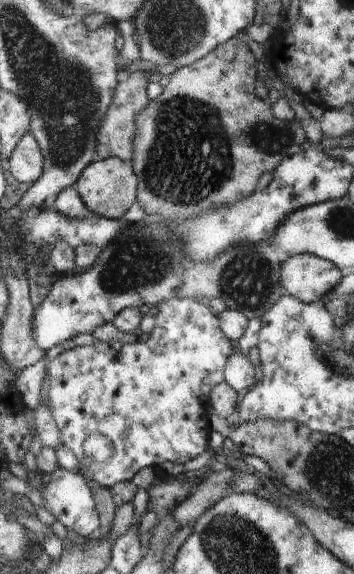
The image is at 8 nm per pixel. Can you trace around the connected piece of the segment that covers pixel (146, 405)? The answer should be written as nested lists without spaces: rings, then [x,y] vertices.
[[[170,298],[166,302],[158,302],[153,309],[156,324],[150,332],[150,338],[144,342],[132,342],[132,344],[120,343],[119,341],[101,342],[95,341],[88,346],[75,346],[73,349],[64,350],[54,360],[48,362],[46,376],[48,381],[48,408],[56,422],[58,431],[60,432],[60,441],[66,448],[70,448],[79,461],[80,471],[88,472],[87,480],[94,480],[98,486],[111,489],[114,484],[120,482],[130,482],[134,475],[143,468],[152,467],[157,471],[161,471],[161,467],[165,462],[178,462],[185,464],[195,459],[198,455],[206,451],[210,445],[216,441],[212,435],[211,420],[207,413],[206,407],[200,403],[201,385],[216,386],[224,381],[224,370],[228,362],[228,358],[233,354],[235,345],[222,333],[220,329],[219,318],[211,312],[206,300],[196,300],[190,298]]]

